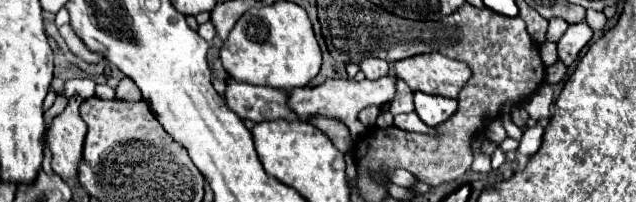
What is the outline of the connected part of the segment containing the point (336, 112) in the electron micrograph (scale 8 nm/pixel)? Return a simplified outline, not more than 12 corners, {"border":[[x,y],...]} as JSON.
{"border":[[395,77],[327,79],[289,91],[299,117],[343,121],[353,139],[355,117],[393,101]]}

